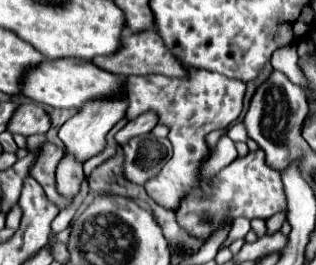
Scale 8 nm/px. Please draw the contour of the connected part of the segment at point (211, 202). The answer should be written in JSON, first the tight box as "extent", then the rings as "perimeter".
{"extent":[176,150,286,240],"perimeter":[[[256,150],[248,152],[248,156],[244,158],[236,158],[214,178],[212,184],[200,178],[198,188],[184,198],[182,206],[176,212],[176,218],[178,224],[190,230],[192,236],[206,240],[216,230],[224,216],[230,216],[232,220],[238,216],[244,216],[248,220],[252,218],[266,220],[278,212],[286,212],[286,192],[282,186],[282,178],[276,170],[270,170],[266,166],[264,152]]]}

